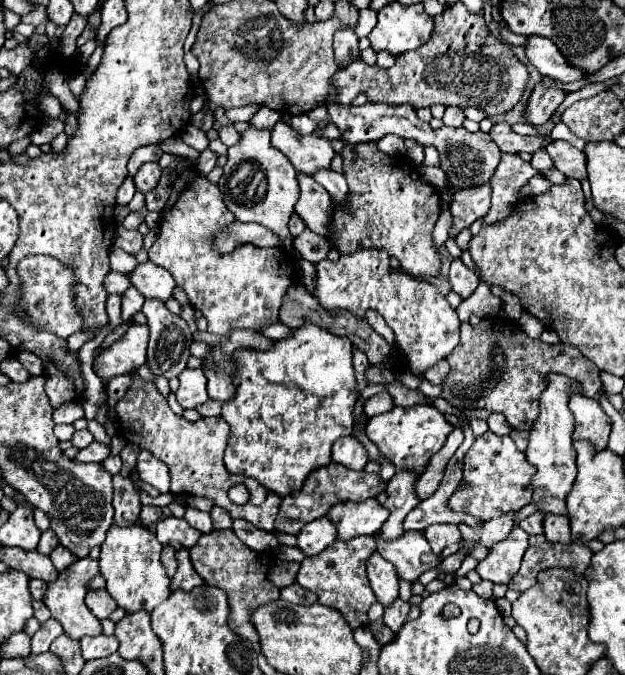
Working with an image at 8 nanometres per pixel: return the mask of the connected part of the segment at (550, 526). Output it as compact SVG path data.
M545 514L545 536L549 542L561 542L569 544L571 542L571 530L569 530L569 518L561 514Z

